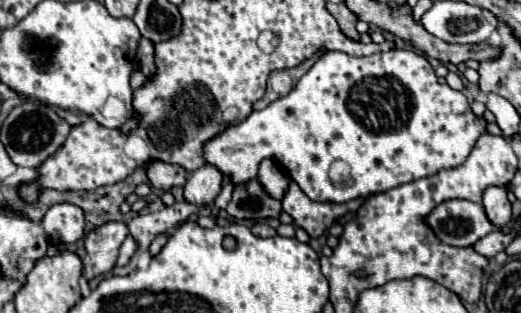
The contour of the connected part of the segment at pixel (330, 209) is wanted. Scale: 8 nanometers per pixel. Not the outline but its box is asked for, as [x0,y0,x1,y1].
[282,182,362,238]

